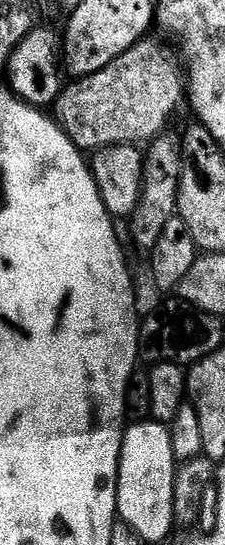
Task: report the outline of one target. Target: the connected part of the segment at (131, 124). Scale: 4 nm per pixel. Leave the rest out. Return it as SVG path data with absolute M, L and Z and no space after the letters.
M150 41L136 43L100 72L71 81L63 89L52 114L79 150L97 152L106 146L149 144L169 127L174 109L184 102L184 74L164 47Z

